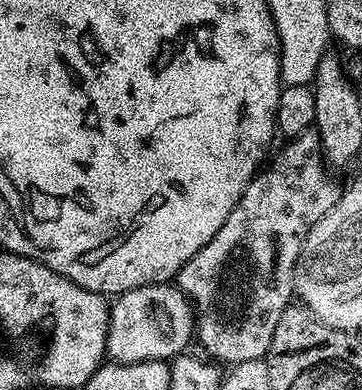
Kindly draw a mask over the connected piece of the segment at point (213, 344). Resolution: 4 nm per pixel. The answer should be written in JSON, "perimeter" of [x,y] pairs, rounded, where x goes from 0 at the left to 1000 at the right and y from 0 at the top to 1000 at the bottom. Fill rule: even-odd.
{"perimeter":[[[856,331],[807,349],[790,367],[798,369],[765,400],[757,395],[740,410],[729,436],[699,451],[699,462],[688,467],[649,531],[638,536],[638,546],[627,546],[627,567],[616,567],[616,582],[605,587],[605,597],[594,597],[594,608],[583,608],[583,618],[572,618],[572,628],[561,628],[561,638],[550,638],[550,649],[539,649],[539,659],[528,669],[517,669],[517,679],[506,679],[506,690],[483,708],[486,733],[497,736],[539,779],[539,859],[547,872],[555,867],[555,879],[566,887],[569,905],[564,903],[564,908],[622,936],[669,931],[696,921],[729,921],[749,885],[749,864],[760,854],[760,833],[771,833],[771,813],[787,805],[801,785],[798,756],[804,767],[809,679],[820,669],[823,646],[831,644],[831,621],[840,618],[843,600],[942,510],[945,472],[931,472],[909,451],[912,431],[901,421],[898,392],[887,385],[887,351],[873,333]]]}

